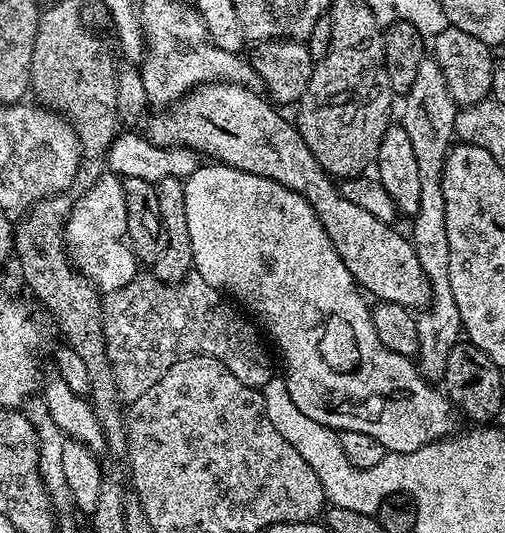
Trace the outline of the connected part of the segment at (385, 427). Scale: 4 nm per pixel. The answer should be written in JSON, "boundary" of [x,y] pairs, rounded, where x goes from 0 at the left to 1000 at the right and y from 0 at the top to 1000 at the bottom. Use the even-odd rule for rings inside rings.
{"boundary":[[[434,304],[402,306],[362,343],[368,371],[368,426],[376,430],[380,501],[386,516],[396,518],[400,529],[408,529],[416,538],[434,540],[446,557],[457,559],[485,587],[505,595],[519,615],[519,606],[523,606],[521,621],[527,630],[527,621],[531,621],[533,630],[529,636],[537,640],[543,653],[543,644],[547,644],[547,653],[554,659],[556,672],[562,674],[558,711],[566,717],[574,747],[582,754],[582,762],[590,762],[590,769],[598,769],[598,777],[606,777],[606,784],[622,784],[622,792],[638,792],[638,799],[659,805],[667,812],[733,814],[733,822],[747,826],[760,839],[762,848],[828,844],[851,829],[881,824],[905,809],[907,780],[885,741],[861,719],[842,713],[832,702],[830,689],[810,670],[756,649],[749,627],[741,627],[737,578],[733,570],[727,570],[731,565],[717,553],[693,507],[685,507],[677,484],[669,484],[669,469],[661,469],[638,417],[630,417],[630,402],[622,402],[614,379],[606,379],[606,371],[598,371],[598,364],[582,364],[582,356],[566,356],[566,349],[558,349],[535,334],[519,334],[511,326],[481,323]]]}

